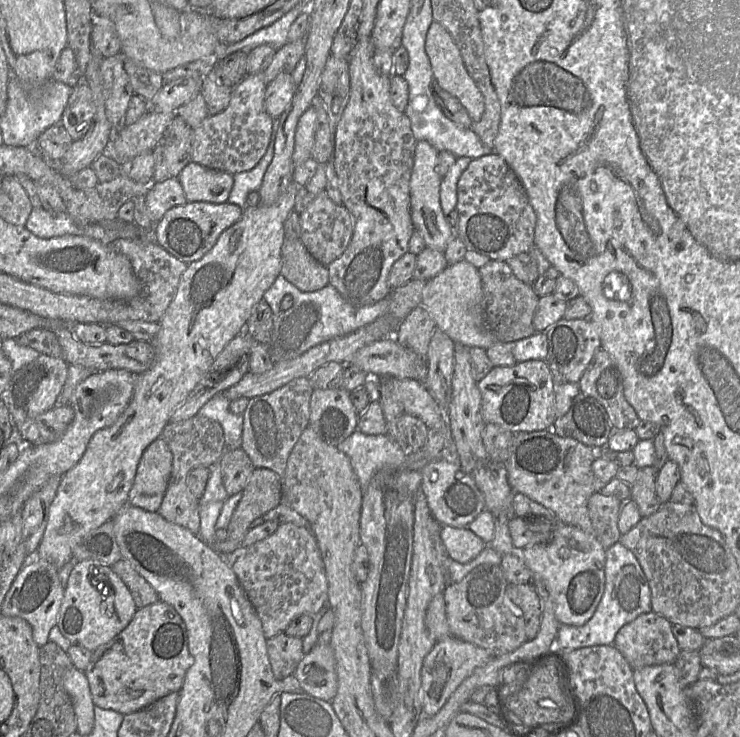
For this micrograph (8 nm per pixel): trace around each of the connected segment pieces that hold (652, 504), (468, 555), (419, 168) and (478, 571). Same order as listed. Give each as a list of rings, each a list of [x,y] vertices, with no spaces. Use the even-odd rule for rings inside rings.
[[[653,466],[641,468],[631,485],[631,499],[637,504],[642,517],[655,513],[663,505],[656,494],[657,473]]]
[[[443,525],[441,538],[449,557],[460,563],[467,563],[476,558],[487,545],[468,527]]]
[[[424,140],[416,142],[413,169],[410,178],[410,210],[414,228],[423,237],[426,247],[444,252],[456,234],[448,224],[440,204],[442,177],[437,172],[439,151]]]
[[[480,564],[461,581],[448,582],[444,590],[446,618],[451,635],[500,656],[517,649],[527,639],[521,609],[506,595],[508,582],[501,565]]]

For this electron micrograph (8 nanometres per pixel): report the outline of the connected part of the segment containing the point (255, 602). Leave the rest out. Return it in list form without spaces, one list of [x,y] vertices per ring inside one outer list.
[[[292,523],[279,524],[273,534],[248,546],[246,554],[237,560],[231,569],[259,617],[266,639],[283,633],[291,620],[298,615],[318,613],[328,599],[324,562],[309,527],[299,527]]]

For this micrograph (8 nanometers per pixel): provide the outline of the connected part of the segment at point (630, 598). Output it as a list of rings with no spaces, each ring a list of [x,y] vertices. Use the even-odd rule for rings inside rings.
[[[619,541],[606,550],[605,588],[597,609],[582,626],[560,624],[555,645],[563,651],[614,644],[619,629],[640,614],[652,611],[651,590],[637,558]]]

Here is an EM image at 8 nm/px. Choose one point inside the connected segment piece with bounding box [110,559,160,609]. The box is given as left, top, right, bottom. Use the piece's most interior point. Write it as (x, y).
(143, 594)

